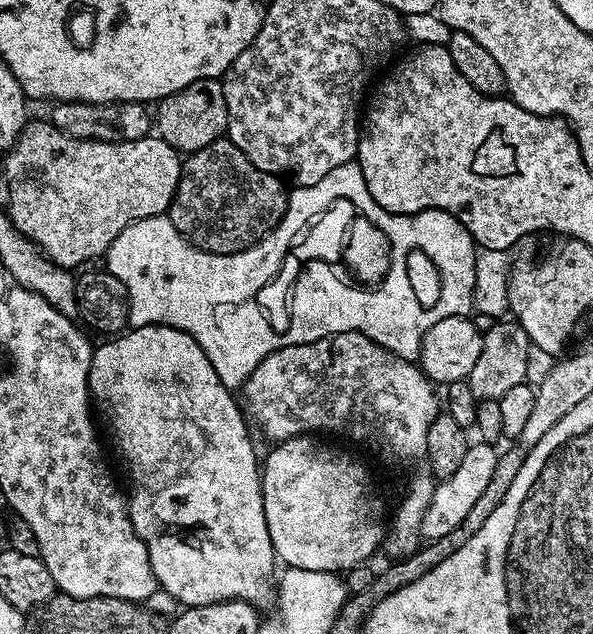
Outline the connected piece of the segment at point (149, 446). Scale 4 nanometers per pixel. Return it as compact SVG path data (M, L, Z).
M152 323L152 324L151 324L151 325L147 325L147 326L146 326L146 327L134 327L134 328L132 328L132 329L129 329L129 330L126 330L126 331L125 331L125 332L124 332L124 333L121 333L121 334L118 334L118 335L117 335L117 336L116 336L116 337L113 337L113 338L110 338L110 339L113 339L113 340L111 340L111 341L110 341L110 343L105 343L105 344L103 344L103 345L102 345L102 347L100 347L100 346L98 346L98 347L97 347L97 348L96 348L96 350L94 350L94 353L93 353L93 364L92 364L92 365L91 365L91 373L90 373L90 374L89 374L89 394L90 394L90 396L91 396L91 399L92 399L92 402L93 402L93 403L94 403L94 404L96 404L96 406L97 406L97 407L98 407L98 408L99 408L99 411L100 411L100 407L99 407L99 406L101 406L101 411L102 411L102 413L103 413L103 414L105 414L105 415L106 415L106 417L107 417L107 418L109 418L109 423L110 423L110 425L111 425L111 426L113 426L113 431L114 431L114 433L115 433L115 434L117 434L117 447L118 447L118 449L119 449L119 450L121 450L121 455L122 455L122 457L123 457L123 458L125 458L125 459L126 459L126 461L127 461L127 462L129 462L129 475L130 475L130 477L131 477L131 478L133 478L133 495L132 495L132 491L131 491L131 494L130 494L130 495L129 495L129 496L128 496L128 499L127 499L127 502L128 502L128 505L129 505L129 516L130 516L130 517L131 517L131 521L132 521L132 522L133 522L133 528L134 528L134 529L135 529L135 533L136 533L136 534L137 534L137 536L138 536L138 537L140 537L140 538L141 538L141 540L142 540L142 541L144 541L144 543L146 543L146 544L147 544L147 546L149 546L149 560L150 560L150 561L151 561L151 569L152 569L152 570L153 570L153 572L154 572L154 573L155 573L155 575L156 575L156 577L157 577L157 581L158 581L158 584L159 584L159 587L160 587L160 590L161 590L161 591L162 591L162 592L164 592L164 591L166 591L166 593L167 593L167 594L169 594L169 595L170 595L170 597L171 597L171 598L173 598L173 599L178 599L178 601L179 601L179 602L181 602L181 605L184 605L184 606L185 606L185 607L202 607L202 606L203 606L203 605L211 605L211 604L212 604L212 603L222 603L222 602L223 602L223 601L231 601L231 600L232 600L232 599L242 599L242 600L243 600L243 601L244 601L244 602L245 602L245 603L252 603L252 604L253 604L253 606L254 606L254 607L256 607L256 608L258 608L258 609L264 609L264 607L269 607L269 606L271 606L271 608L272 608L272 607L273 607L273 606L274 606L274 603L275 603L275 577L274 577L274 581L273 581L273 563L274 563L274 564L275 564L275 556L274 556L274 553L273 553L273 546L272 546L272 545L271 545L271 533L267 533L267 517L266 517L266 516L265 516L265 510L264 510L264 509L263 509L263 489L262 489L262 488L261 488L261 467L260 467L260 466L259 466L259 455L258 455L258 459L257 459L257 451L256 451L256 449L255 449L255 448L253 448L253 443L252 443L252 441L251 441L251 440L249 440L249 427L250 427L250 424L249 424L249 423L248 423L248 422L247 422L247 419L246 419L246 416L245 416L245 415L244 415L244 414L243 414L243 411L242 411L242 415L243 415L243 416L241 416L241 411L240 411L240 409L239 409L239 408L237 408L237 403L236 403L236 401L235 401L235 400L233 400L233 395L234 395L234 392L233 392L233 391L232 391L232 390L230 390L230 388L228 388L228 387L225 387L225 386L224 386L224 385L223 385L223 381L222 381L222 380L221 380L221 378L220 378L220 377L219 377L219 373L215 373L215 369L214 369L214 368L213 368L213 366L212 366L212 365L211 365L211 361L207 361L207 353L203 353L203 349L202 349L202 348L201 348L201 346L199 346L199 344L197 344L197 342L196 342L196 341L195 341L195 337L191 337L191 336L190 336L190 335L188 335L188 334L187 334L187 332L185 332L185 331L180 331L180 330L179 330L179 329L175 329L175 328L174 328L174 327L163 327L163 326L160 326L160 325L158 325L158 324L156 324L156 323Z

